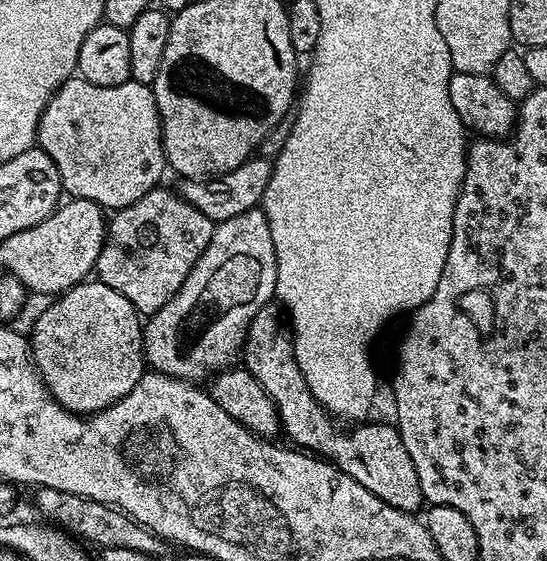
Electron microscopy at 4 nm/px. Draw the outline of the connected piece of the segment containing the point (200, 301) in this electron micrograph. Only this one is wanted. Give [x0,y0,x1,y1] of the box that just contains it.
[144,209,276,381]

